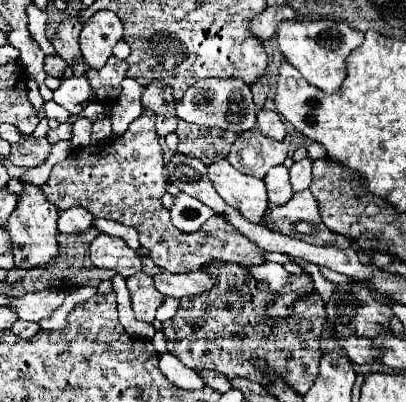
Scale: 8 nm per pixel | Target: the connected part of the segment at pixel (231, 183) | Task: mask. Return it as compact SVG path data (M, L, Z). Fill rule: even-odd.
M226 158L212 162L208 166L208 176L224 202L238 208L250 222L260 224L260 218L268 208L264 180L242 174Z

